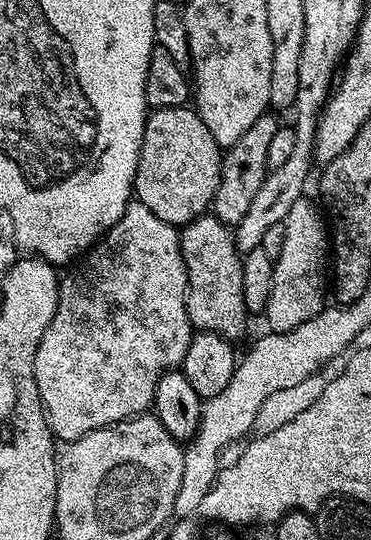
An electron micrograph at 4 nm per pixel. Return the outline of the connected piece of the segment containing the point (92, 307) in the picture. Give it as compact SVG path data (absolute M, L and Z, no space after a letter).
M137 199L131 200L121 219L70 271L67 277L65 274L61 278L56 315L52 315L40 347L36 347L34 364L34 378L42 408L46 410L46 421L51 433L62 443L80 439L88 431L105 425L143 416L153 406L156 385L162 376L181 366L192 336L186 306L188 275L179 230L152 215Z

